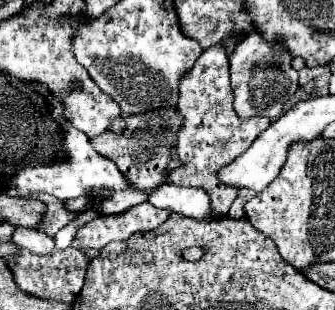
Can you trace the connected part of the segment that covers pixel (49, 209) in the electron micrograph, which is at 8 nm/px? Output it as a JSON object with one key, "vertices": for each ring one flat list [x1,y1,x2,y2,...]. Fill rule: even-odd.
{"vertices":[[37,192,37,194,31,194,27,198,35,198,35,200,41,200,45,204,45,214,43,214,43,220,37,224,37,228,41,232,45,232,47,236,51,236,51,238,55,238,55,234,63,226,67,226,69,222,73,222,79,216,79,212,67,210,65,202,55,198,55,196,51,196,51,194,39,194]]}

